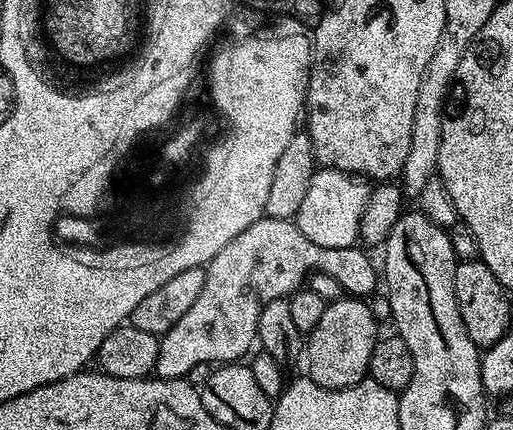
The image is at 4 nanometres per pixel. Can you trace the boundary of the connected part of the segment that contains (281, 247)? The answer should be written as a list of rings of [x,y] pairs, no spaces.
[[[265,215],[257,223],[253,223],[253,227],[245,227],[245,231],[241,231],[241,235],[233,239],[233,243],[225,243],[225,247],[221,247],[221,251],[217,251],[217,255],[206,265],[205,287],[201,287],[201,295],[197,295],[193,307],[189,307],[189,311],[185,311],[185,315],[181,315],[181,319],[173,323],[170,331],[159,337],[154,376],[165,379],[186,378],[191,375],[187,373],[193,372],[198,365],[211,367],[216,363],[235,363],[246,358],[252,352],[251,344],[256,344],[257,323],[265,303],[294,293],[314,272],[333,275],[333,279],[341,283],[344,294],[366,298],[366,293],[373,292],[375,284],[380,284],[381,281],[376,262],[374,265],[366,252],[370,253],[366,248],[355,245],[317,247],[317,243],[305,239],[294,220],[282,221]]]

